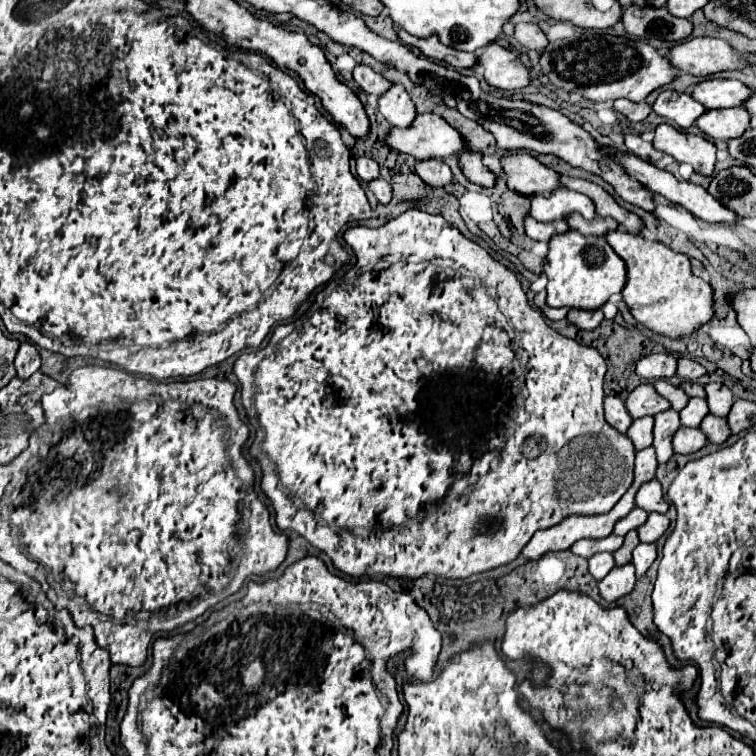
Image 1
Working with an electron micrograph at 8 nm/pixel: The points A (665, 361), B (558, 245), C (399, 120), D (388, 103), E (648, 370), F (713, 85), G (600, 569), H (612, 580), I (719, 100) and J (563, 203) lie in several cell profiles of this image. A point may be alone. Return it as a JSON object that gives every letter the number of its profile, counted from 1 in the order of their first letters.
{"A":1,"B":2,"C":3,"D":3,"E":1,"F":4,"G":5,"H":6,"I":4,"J":7}

